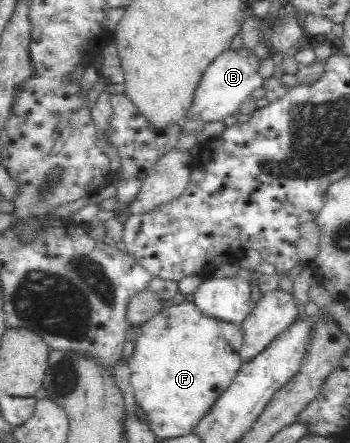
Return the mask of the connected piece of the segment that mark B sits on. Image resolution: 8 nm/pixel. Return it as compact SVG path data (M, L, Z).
M244 48L236 49L236 52L231 49L222 52L204 69L190 110L187 111L186 121L200 119L206 124L223 121L226 117L234 115L236 110L250 99L254 90L263 87L265 79L259 75L258 68L264 64L251 51Z

